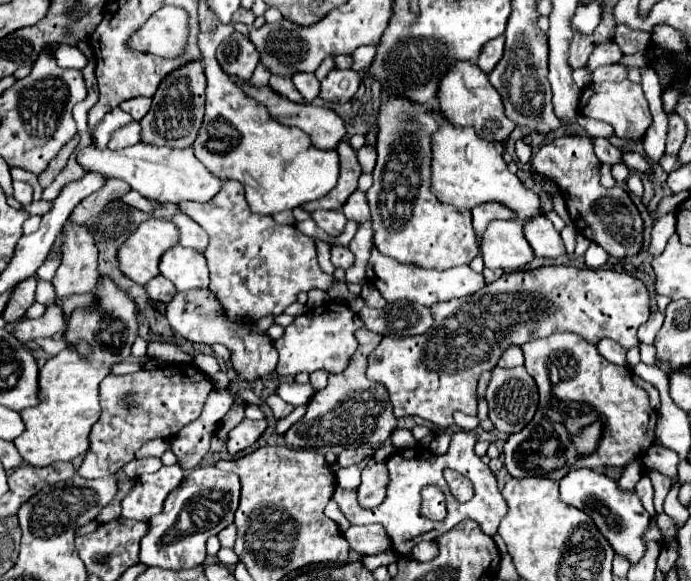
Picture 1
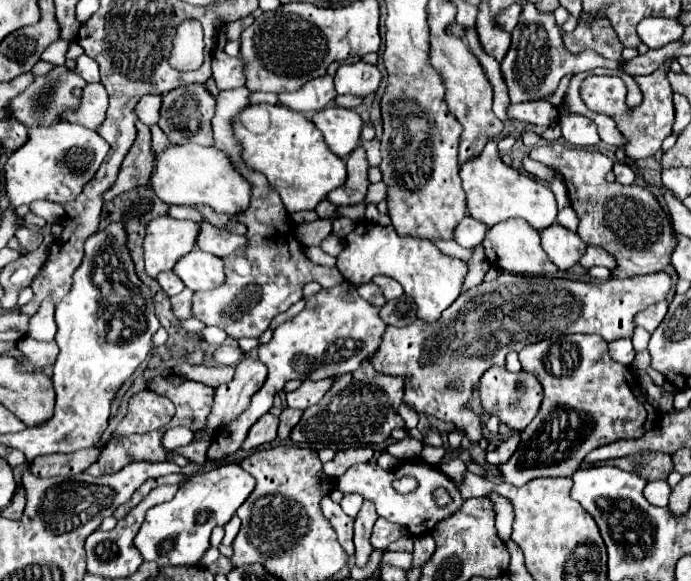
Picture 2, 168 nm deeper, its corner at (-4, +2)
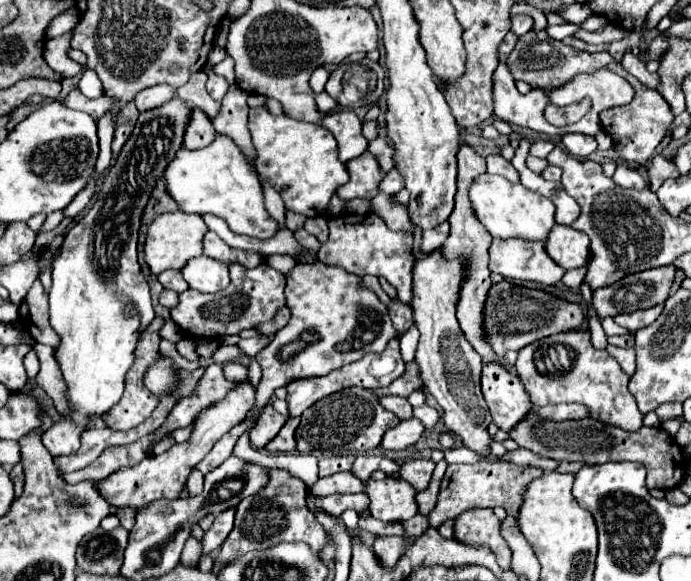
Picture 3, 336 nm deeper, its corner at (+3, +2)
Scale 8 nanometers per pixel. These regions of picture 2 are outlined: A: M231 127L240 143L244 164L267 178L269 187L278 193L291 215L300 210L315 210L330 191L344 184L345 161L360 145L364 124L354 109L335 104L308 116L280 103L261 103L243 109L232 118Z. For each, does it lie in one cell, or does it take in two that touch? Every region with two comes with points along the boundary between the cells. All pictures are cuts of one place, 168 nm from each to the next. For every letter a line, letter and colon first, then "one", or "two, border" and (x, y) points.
A: two, border (310, 116), (310, 120), (321, 133), (327, 146), (345, 160)

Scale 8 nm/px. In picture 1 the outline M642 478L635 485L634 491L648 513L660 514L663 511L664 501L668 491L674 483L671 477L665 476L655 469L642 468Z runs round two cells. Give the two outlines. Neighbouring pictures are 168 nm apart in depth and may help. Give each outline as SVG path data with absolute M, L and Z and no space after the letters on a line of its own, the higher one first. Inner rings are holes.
M642 468L642 474L647 476L651 480L651 484L654 490L653 503L656 513L660 514L663 511L664 501L668 495L668 491L674 483L671 477L665 476L661 472L657 472L655 469Z
M642 475L639 482L635 485L634 491L636 495L640 497L640 501L648 513L655 514L656 510L653 503L654 490L651 484L651 480L647 476Z

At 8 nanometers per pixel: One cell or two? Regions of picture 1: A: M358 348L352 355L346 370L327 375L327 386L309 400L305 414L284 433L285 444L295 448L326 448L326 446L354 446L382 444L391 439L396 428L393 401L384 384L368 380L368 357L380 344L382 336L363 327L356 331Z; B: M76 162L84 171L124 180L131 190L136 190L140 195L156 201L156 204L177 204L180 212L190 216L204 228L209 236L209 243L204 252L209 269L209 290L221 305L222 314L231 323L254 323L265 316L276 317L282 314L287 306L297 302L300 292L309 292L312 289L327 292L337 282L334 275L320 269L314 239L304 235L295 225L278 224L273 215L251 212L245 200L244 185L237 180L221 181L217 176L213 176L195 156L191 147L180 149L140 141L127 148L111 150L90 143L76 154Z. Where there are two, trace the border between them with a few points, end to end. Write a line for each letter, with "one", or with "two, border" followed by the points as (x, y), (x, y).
A: one
B: two, border (221, 181), (219, 192), (208, 201), (182, 200), (178, 204)

